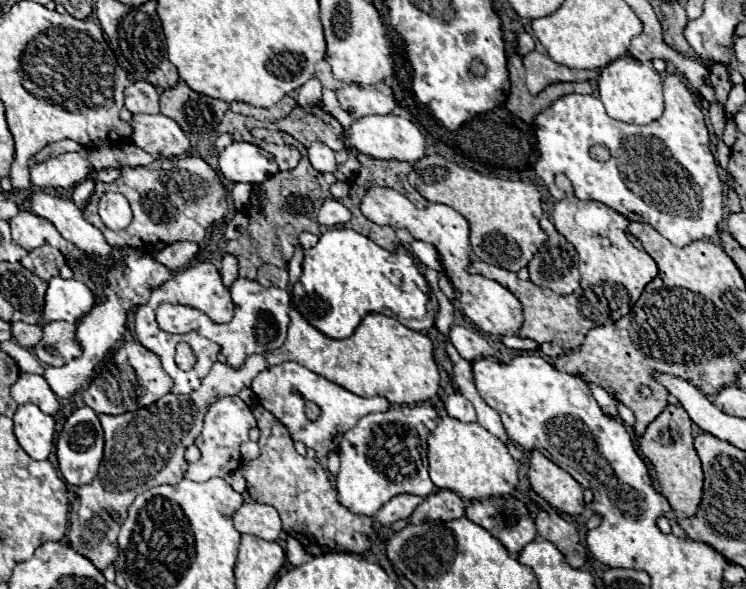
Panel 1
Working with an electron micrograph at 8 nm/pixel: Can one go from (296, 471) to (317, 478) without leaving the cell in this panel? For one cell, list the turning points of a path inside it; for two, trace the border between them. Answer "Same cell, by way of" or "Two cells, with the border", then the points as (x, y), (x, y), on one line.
Same cell, by way of (307, 473)

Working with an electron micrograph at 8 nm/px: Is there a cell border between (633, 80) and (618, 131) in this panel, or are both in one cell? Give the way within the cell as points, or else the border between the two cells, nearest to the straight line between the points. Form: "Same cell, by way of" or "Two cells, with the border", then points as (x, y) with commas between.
Two cells, with the border (600, 98), (607, 114), (613, 120), (640, 125), (650, 124), (658, 120), (664, 112), (663, 76)

